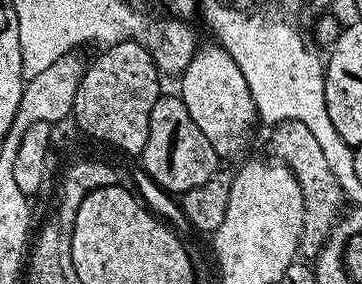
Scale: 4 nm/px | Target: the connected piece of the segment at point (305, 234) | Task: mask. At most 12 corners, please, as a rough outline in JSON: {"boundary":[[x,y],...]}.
{"boundary":[[274,125],[270,157],[300,182],[299,250],[320,253],[345,198],[311,128]]}

